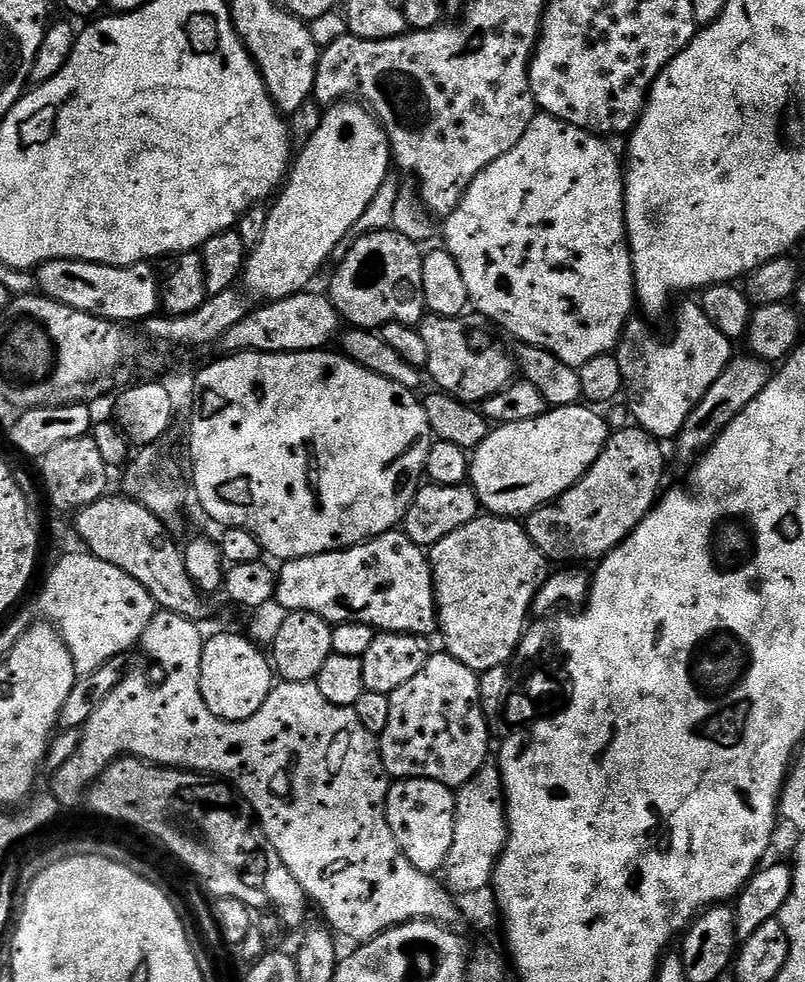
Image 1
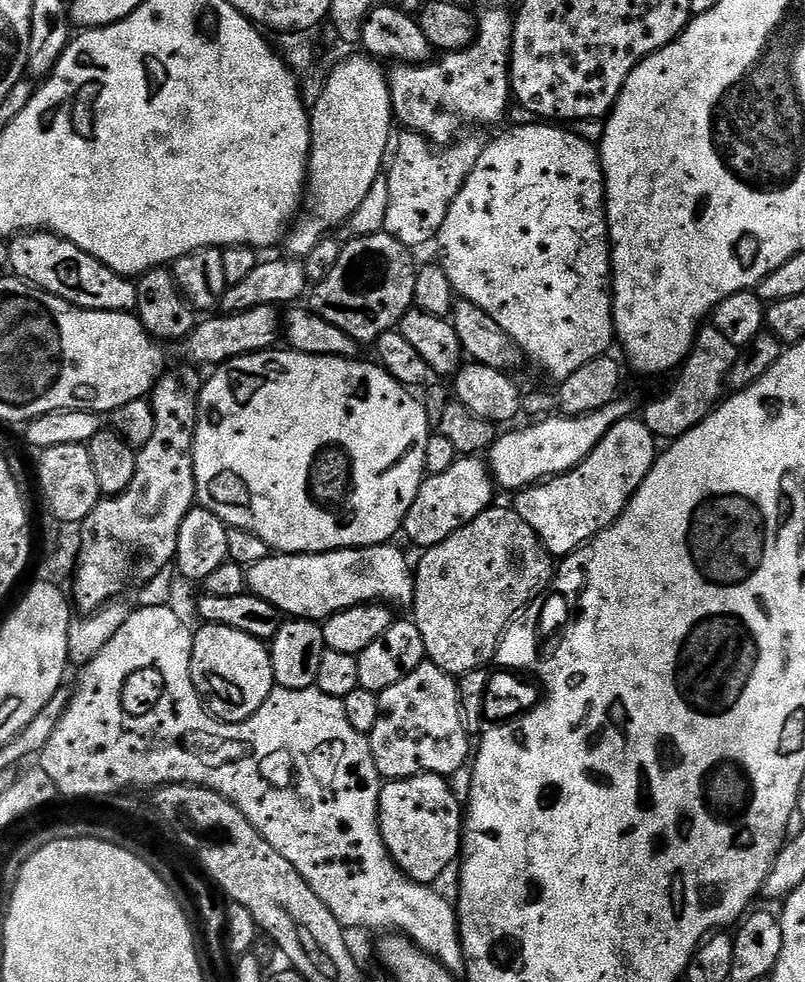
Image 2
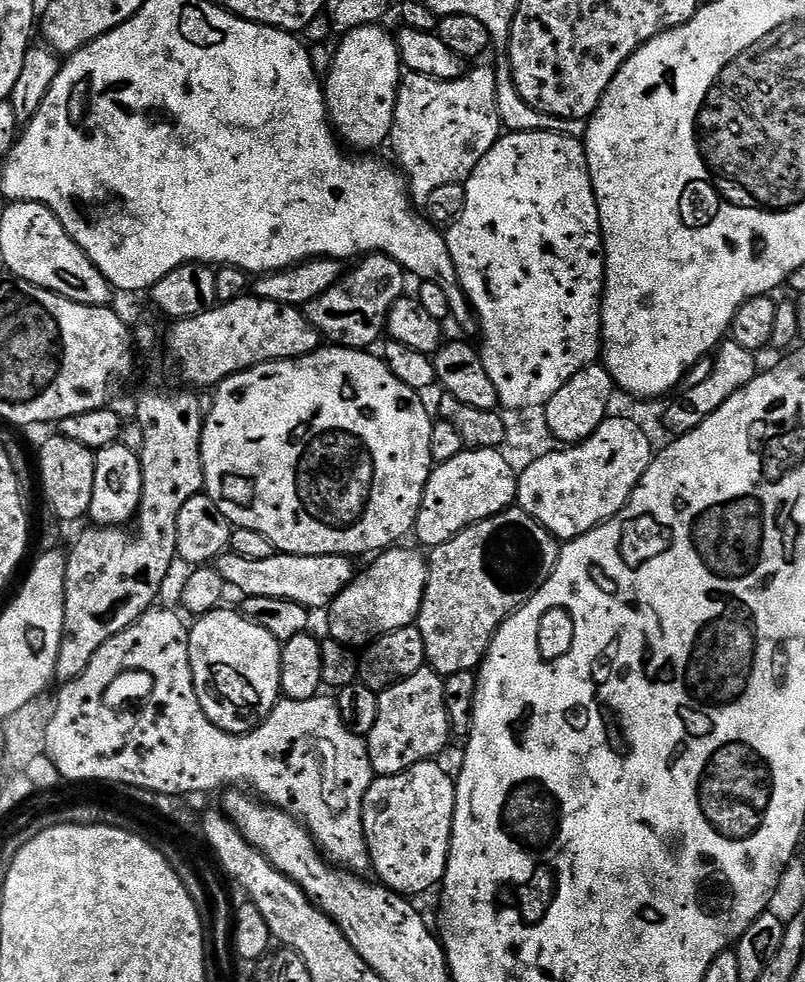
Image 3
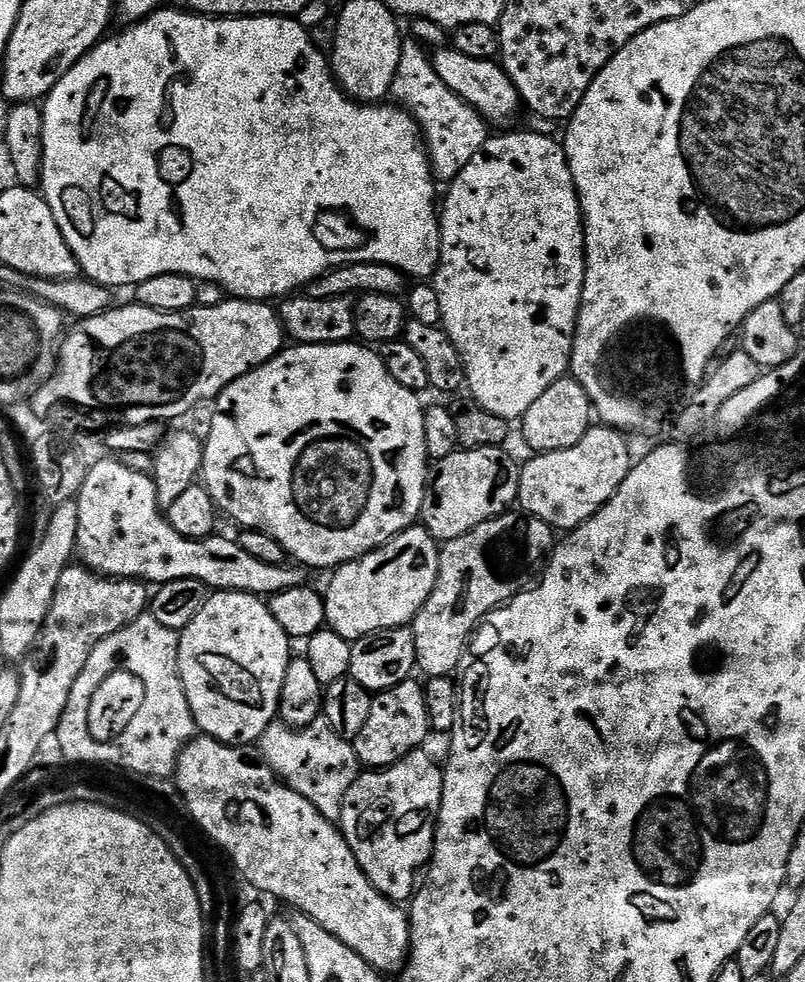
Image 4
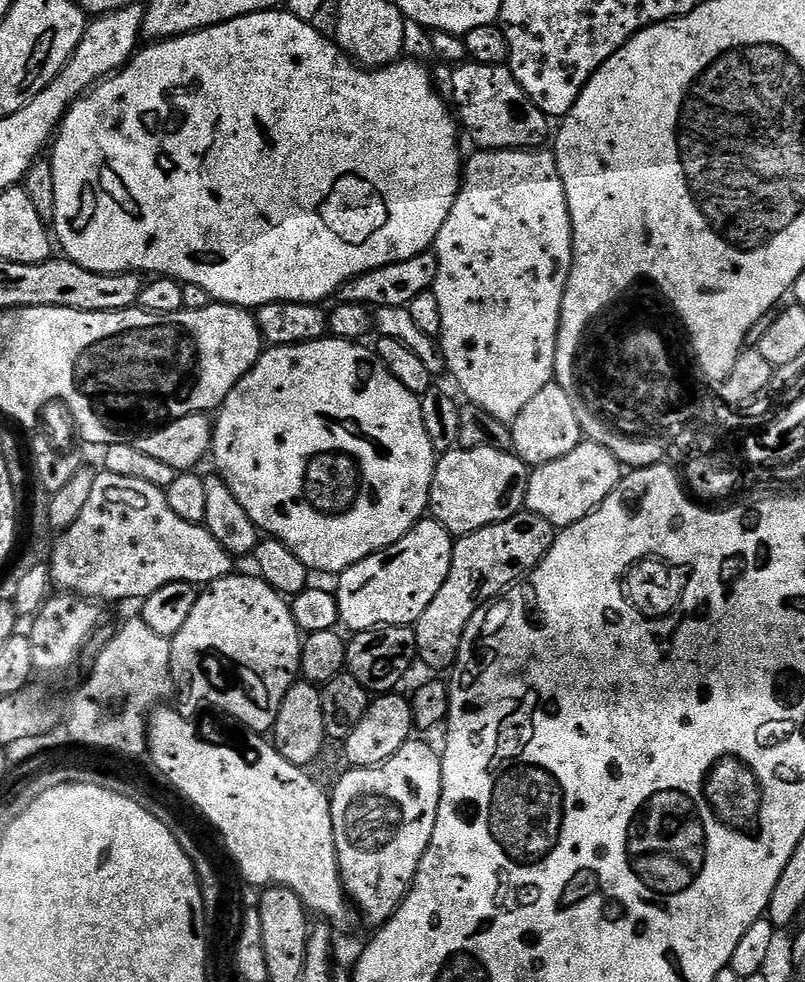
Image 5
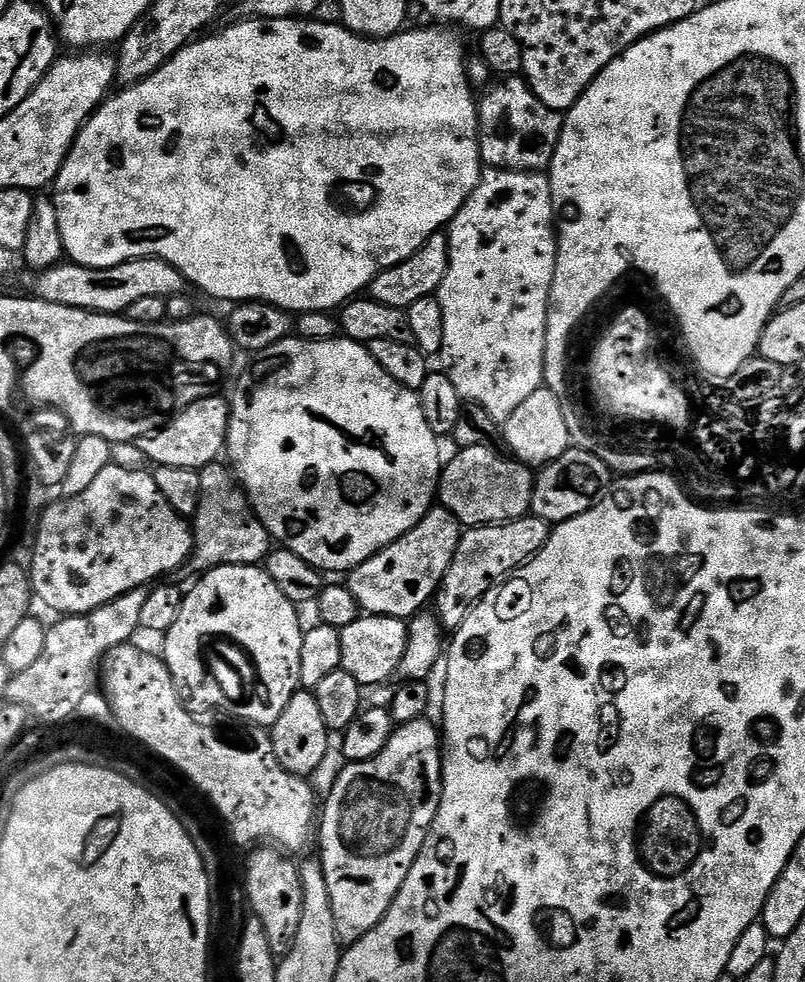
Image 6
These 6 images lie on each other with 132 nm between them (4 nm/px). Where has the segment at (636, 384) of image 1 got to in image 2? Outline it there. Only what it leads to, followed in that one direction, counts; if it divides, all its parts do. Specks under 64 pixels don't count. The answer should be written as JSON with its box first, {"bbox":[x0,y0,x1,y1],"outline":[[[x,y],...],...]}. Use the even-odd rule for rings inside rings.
{"bbox":[642,326,737,442],"outline":[[[711,326],[701,327],[696,333],[696,342],[688,353],[688,359],[679,369],[680,377],[673,382],[672,389],[665,396],[643,405],[642,419],[645,426],[664,442],[677,440],[679,436],[694,430],[694,426],[704,421],[713,408],[721,403],[737,351],[734,342],[722,335],[722,330]]]}

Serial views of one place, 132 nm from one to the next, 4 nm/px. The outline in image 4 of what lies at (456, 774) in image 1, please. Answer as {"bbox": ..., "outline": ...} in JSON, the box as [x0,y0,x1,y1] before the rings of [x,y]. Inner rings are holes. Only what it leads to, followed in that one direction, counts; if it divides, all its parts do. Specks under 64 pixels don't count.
{"bbox":[354,678,430,770],"outline":[[[412,678],[403,680],[398,686],[373,695],[368,721],[354,741],[356,757],[365,769],[383,770],[398,763],[411,752],[417,751],[423,745],[420,743],[430,736],[424,684],[415,684],[414,681]]]}

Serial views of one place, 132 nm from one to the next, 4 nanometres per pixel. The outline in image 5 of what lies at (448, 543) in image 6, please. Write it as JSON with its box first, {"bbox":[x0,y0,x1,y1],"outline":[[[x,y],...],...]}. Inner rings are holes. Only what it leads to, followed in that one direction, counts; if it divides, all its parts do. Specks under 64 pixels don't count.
{"bbox":[334,518,452,633],"outline":[[[425,518],[417,522],[411,530],[396,544],[384,548],[381,552],[374,552],[362,562],[350,566],[345,572],[339,573],[340,580],[334,587],[334,595],[338,602],[340,624],[349,628],[349,633],[365,632],[371,628],[381,628],[384,624],[415,625],[416,619],[434,602],[434,594],[442,590],[442,582],[450,574],[452,565],[452,533],[443,528],[437,520]]]}

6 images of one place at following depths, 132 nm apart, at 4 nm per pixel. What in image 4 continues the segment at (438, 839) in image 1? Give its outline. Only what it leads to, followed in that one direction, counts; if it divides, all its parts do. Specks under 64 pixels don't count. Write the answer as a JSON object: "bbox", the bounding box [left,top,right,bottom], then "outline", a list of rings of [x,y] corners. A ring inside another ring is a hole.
{"bbox":[338,750,444,902],"outline":[[[424,750],[411,752],[396,764],[383,770],[368,770],[356,777],[354,786],[346,790],[346,798],[340,807],[338,827],[346,838],[358,866],[378,891],[393,902],[411,901],[417,887],[416,871],[423,869],[432,858],[436,841],[436,817],[440,815],[444,773],[441,765],[435,764]]]}

